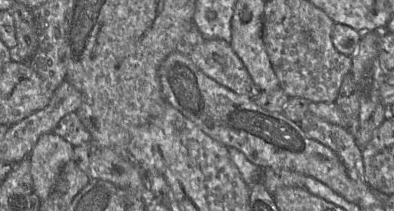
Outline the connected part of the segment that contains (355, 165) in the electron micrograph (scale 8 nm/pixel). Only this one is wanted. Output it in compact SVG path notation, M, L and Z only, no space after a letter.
M310 112L298 124L309 138L327 146L338 156L353 181L367 184L362 150L348 129L329 123Z

